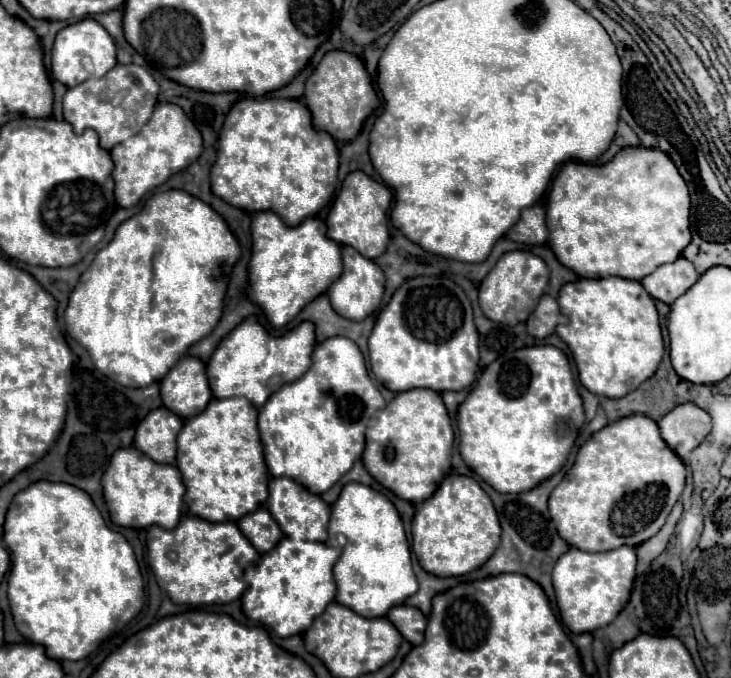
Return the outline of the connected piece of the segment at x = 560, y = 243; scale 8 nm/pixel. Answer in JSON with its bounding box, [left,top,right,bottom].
[546,147,690,281]

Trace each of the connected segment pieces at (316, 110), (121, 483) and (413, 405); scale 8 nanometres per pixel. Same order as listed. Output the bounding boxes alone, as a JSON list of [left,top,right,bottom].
[[304,51,378,141],[102,447,184,529],[364,389,454,503]]

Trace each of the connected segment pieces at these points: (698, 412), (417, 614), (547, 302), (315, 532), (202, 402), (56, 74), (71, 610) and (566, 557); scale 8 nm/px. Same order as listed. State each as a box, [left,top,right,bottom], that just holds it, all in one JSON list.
[[658,403,710,459],[386,605,426,645],[526,295,562,339],[268,477,330,541],[160,357,212,419],[52,19,116,87],[4,481,144,661],[552,547,636,633]]

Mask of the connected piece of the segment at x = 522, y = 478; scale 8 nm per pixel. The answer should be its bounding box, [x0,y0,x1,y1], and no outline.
[458,345,582,493]

